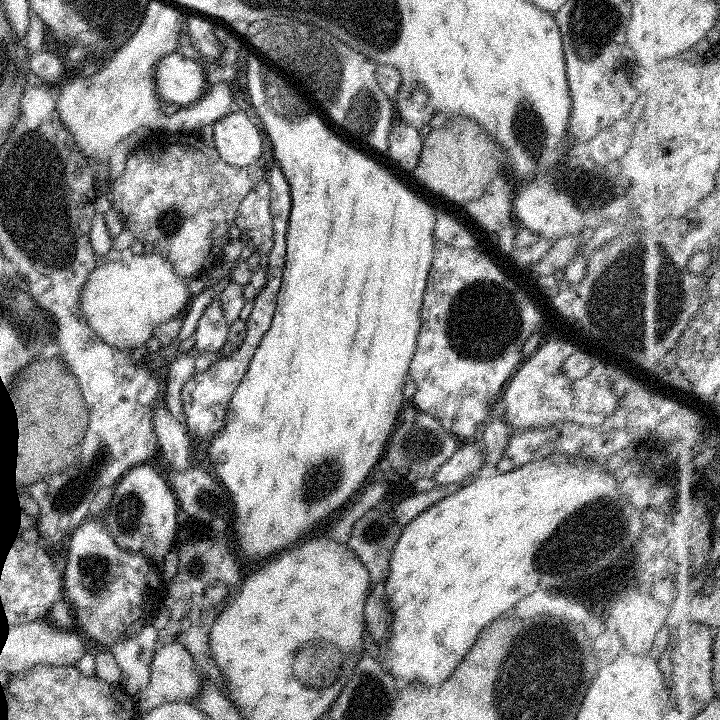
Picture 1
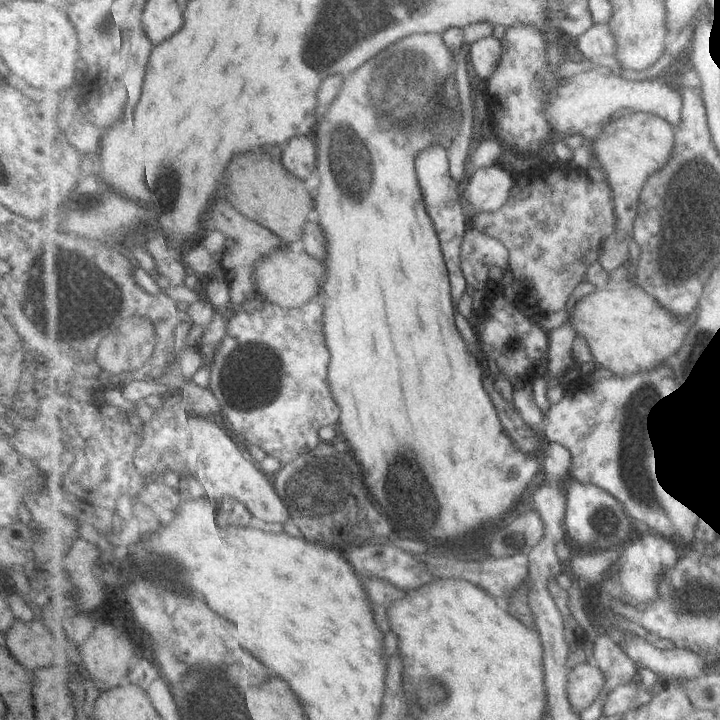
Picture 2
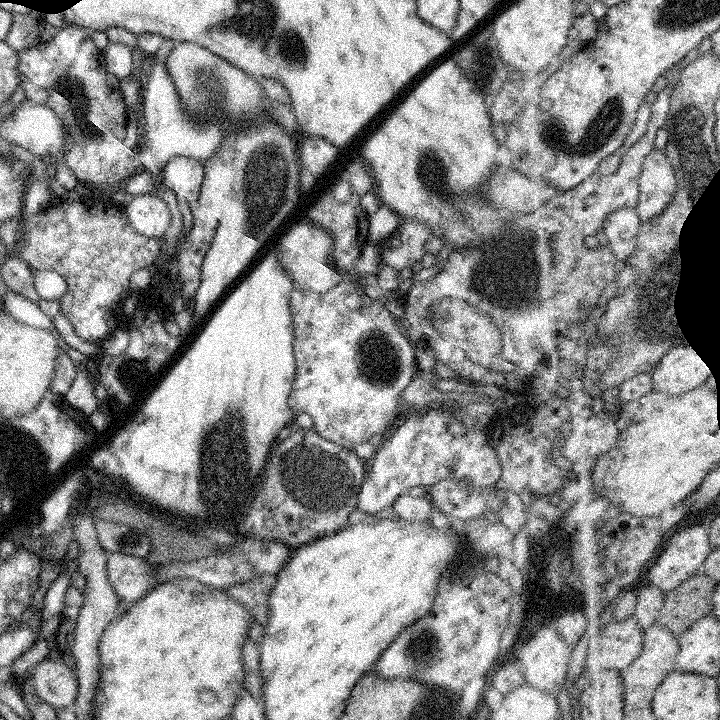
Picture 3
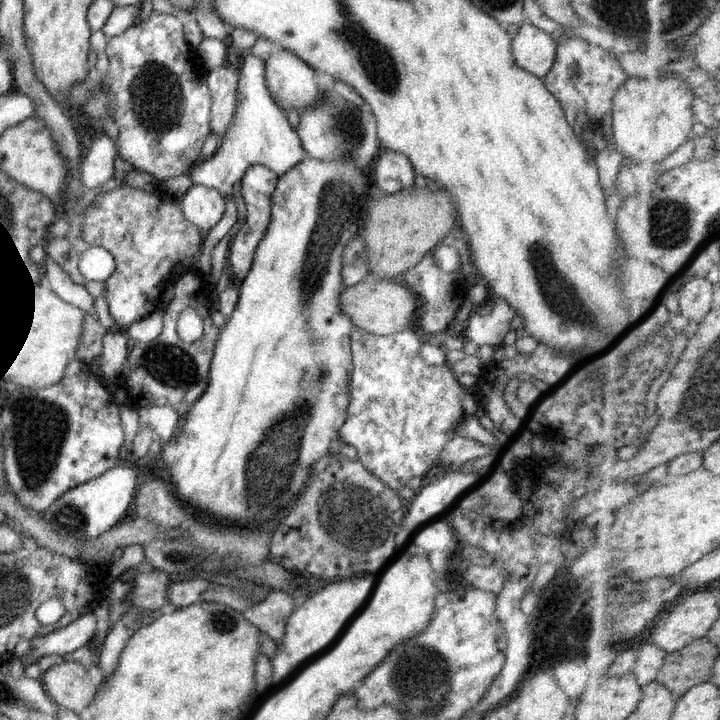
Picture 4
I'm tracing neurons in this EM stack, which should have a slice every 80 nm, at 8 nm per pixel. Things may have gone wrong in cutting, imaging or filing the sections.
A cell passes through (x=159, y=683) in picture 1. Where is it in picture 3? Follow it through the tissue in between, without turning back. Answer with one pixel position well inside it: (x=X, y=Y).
(x=55, y=682)

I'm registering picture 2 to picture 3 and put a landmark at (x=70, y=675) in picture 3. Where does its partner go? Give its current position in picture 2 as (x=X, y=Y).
(x=577, y=672)

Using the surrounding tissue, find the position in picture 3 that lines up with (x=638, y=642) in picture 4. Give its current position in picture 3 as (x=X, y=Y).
(x=632, y=588)

